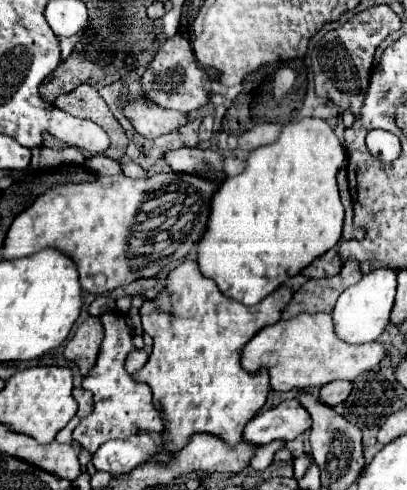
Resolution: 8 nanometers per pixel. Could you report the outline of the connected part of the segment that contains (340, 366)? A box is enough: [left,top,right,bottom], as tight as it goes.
[242,313,388,391]

